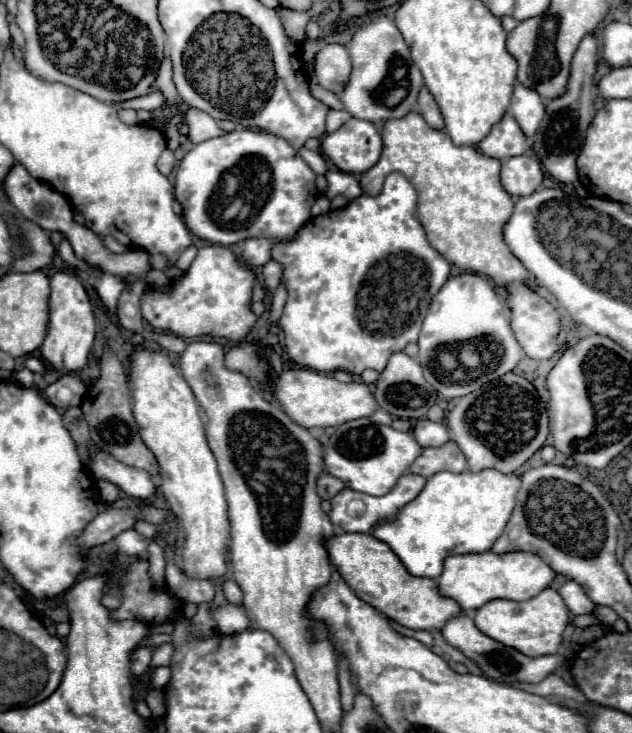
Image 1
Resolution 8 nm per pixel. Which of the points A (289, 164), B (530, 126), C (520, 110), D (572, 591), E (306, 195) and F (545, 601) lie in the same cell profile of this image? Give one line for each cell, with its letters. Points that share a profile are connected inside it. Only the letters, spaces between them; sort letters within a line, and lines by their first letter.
A E
B C
D
F

